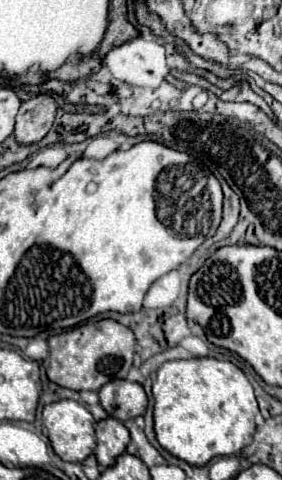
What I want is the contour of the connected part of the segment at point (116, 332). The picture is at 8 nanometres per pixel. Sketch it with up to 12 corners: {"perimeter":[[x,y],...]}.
{"perimeter":[[103,318],[49,340],[51,382],[81,392],[127,378],[131,328]]}

